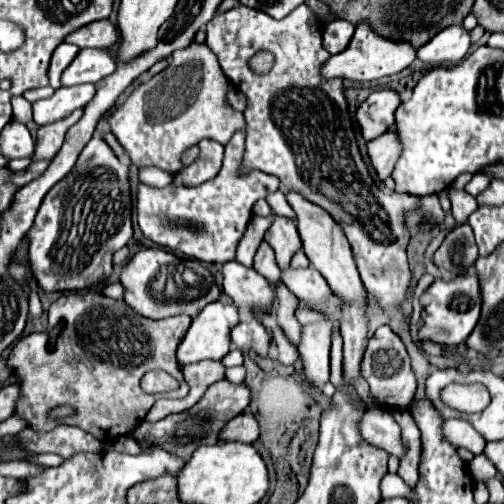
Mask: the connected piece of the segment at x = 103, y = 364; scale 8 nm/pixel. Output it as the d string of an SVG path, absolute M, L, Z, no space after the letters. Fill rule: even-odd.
M99 292L63 294L49 308L49 332L23 336L7 358L7 366L15 372L21 388L15 414L39 432L69 424L97 438L101 430L105 440L111 442L125 436L125 432L145 420L157 398L183 398L189 392L181 366L175 360L175 350L189 326L191 318L185 314L151 320L127 308L123 300L113 300ZM55 330L57 336L53 338ZM153 368L177 378L179 388L167 394L145 394L139 380ZM61 404L73 406L77 414L63 420L49 420L49 410Z

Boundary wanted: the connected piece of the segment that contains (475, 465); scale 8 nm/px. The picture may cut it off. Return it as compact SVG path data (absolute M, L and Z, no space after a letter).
M477 454L477 456L471 460L469 470L471 470L477 478L481 478L481 480L485 480L485 478L497 474L497 468L493 466L493 462L491 462L485 454Z

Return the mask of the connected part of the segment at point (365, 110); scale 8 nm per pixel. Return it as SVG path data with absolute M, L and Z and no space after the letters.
M375 90L371 96L357 108L355 118L361 128L363 138L369 142L385 134L395 122L395 110L401 104L399 96L391 90Z

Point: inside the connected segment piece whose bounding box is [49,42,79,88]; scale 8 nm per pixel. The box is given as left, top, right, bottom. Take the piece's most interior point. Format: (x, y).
(64, 53)

